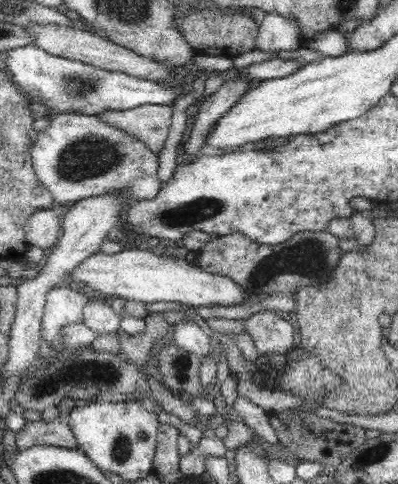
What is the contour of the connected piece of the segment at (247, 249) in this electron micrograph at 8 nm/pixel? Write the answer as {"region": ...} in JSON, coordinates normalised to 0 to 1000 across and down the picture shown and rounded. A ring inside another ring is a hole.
{"region":[[[817,475],[756,477],[693,506],[636,500],[613,483],[588,481],[528,494],[497,519],[482,550],[523,564],[550,564],[588,579],[593,589],[628,612],[583,632],[628,634],[683,607],[724,610],[744,618],[754,595],[809,593],[834,572],[864,523],[852,492]]]}

